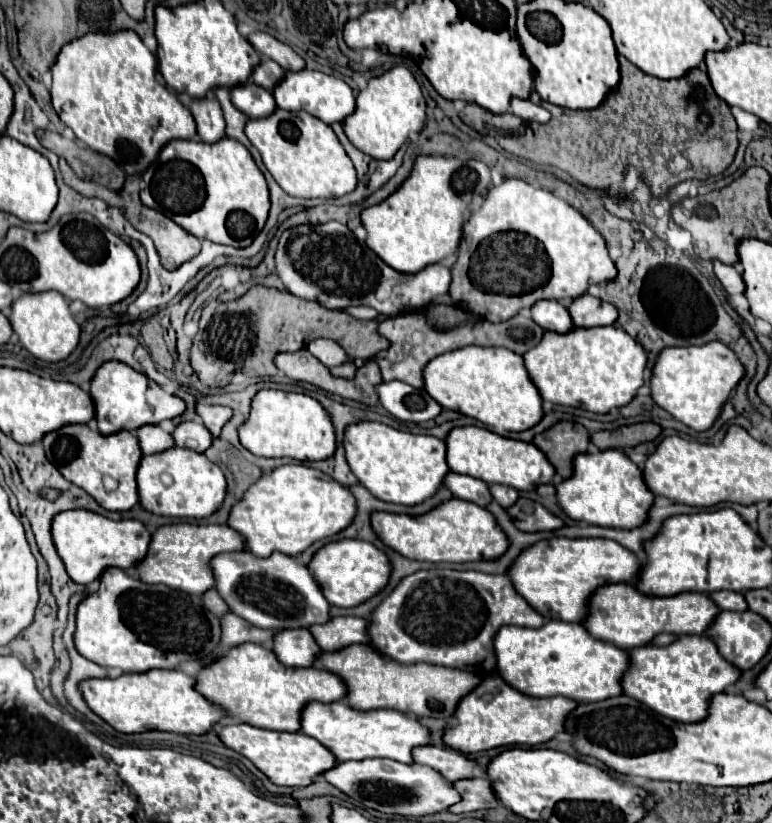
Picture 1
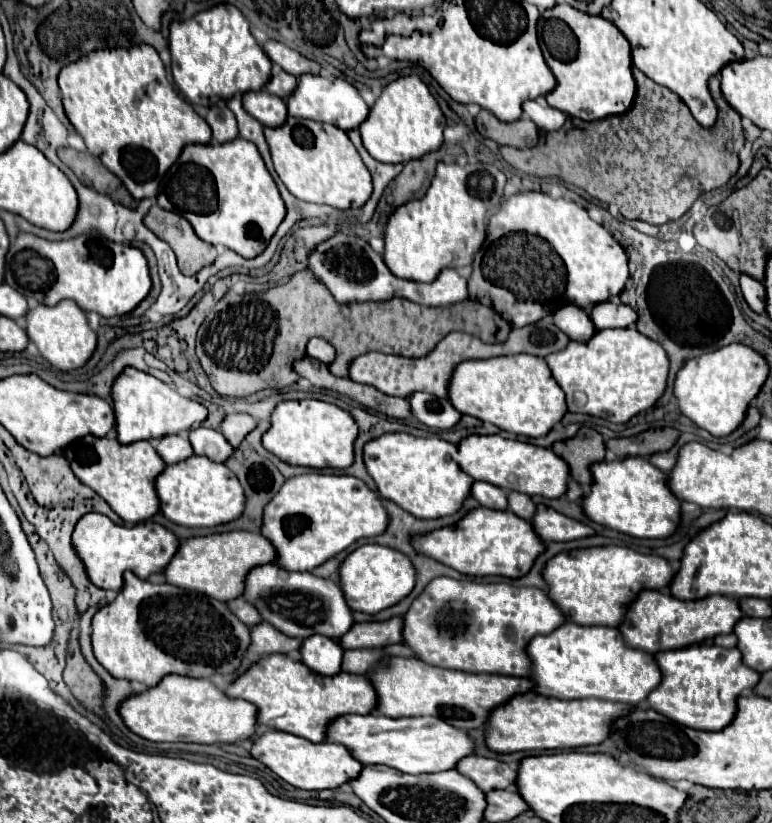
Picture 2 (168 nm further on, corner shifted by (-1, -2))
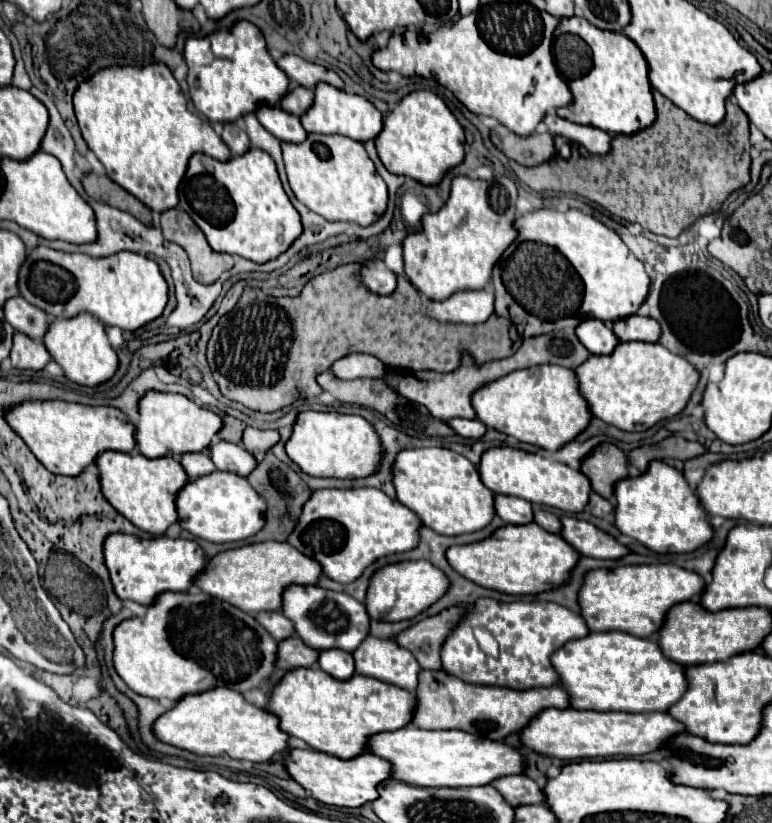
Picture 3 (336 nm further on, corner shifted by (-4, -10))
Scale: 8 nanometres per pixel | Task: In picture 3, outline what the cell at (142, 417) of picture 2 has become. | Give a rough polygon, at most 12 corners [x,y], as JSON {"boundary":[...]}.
{"boundary":[[174,393],[140,401],[136,441],[150,459],[198,453],[222,417]]}

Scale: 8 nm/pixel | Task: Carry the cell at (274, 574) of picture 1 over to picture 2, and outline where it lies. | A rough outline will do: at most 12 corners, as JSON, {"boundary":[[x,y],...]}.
{"boundary":[[275,563],[241,599],[283,635],[339,639],[353,625],[335,581]]}

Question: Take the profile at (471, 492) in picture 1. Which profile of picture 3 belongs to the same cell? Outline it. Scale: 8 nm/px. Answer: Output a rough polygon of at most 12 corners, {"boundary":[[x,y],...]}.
{"boundary":[[496,495],[496,513],[510,525],[534,521],[520,497]]}

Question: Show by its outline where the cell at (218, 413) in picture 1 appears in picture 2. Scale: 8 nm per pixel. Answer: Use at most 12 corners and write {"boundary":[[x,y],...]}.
{"boundary":[[229,413],[219,425],[233,447],[243,441],[255,419],[247,413]]}

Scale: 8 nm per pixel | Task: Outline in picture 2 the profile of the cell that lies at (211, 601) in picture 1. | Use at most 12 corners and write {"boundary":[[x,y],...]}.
{"boundary":[[231,599],[227,607],[245,625],[259,623],[261,617],[245,599]]}

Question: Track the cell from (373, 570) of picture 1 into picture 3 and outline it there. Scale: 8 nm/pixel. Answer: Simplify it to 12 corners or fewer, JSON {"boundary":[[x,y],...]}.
{"boundary":[[430,561],[374,573],[366,595],[376,621],[414,619],[450,589]]}

